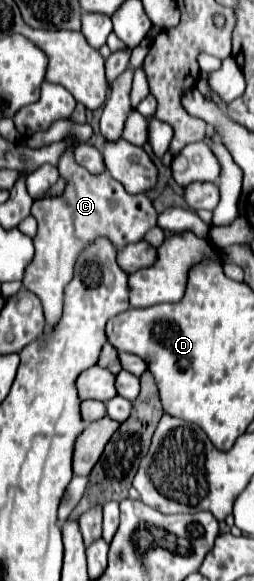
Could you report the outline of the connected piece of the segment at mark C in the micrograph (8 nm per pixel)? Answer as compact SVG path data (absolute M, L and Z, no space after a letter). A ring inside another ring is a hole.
M65 152L59 160L59 174L67 180L65 192L59 198L33 202L31 216L37 220L37 234L33 238L35 256L23 272L23 286L37 294L43 304L45 332L51 332L61 318L65 286L71 282L77 256L87 248L87 244L93 244L103 236L117 248L123 248L131 242L143 240L145 232L157 226L157 212L147 194L127 194L107 171L90 174L75 164L73 152Z

